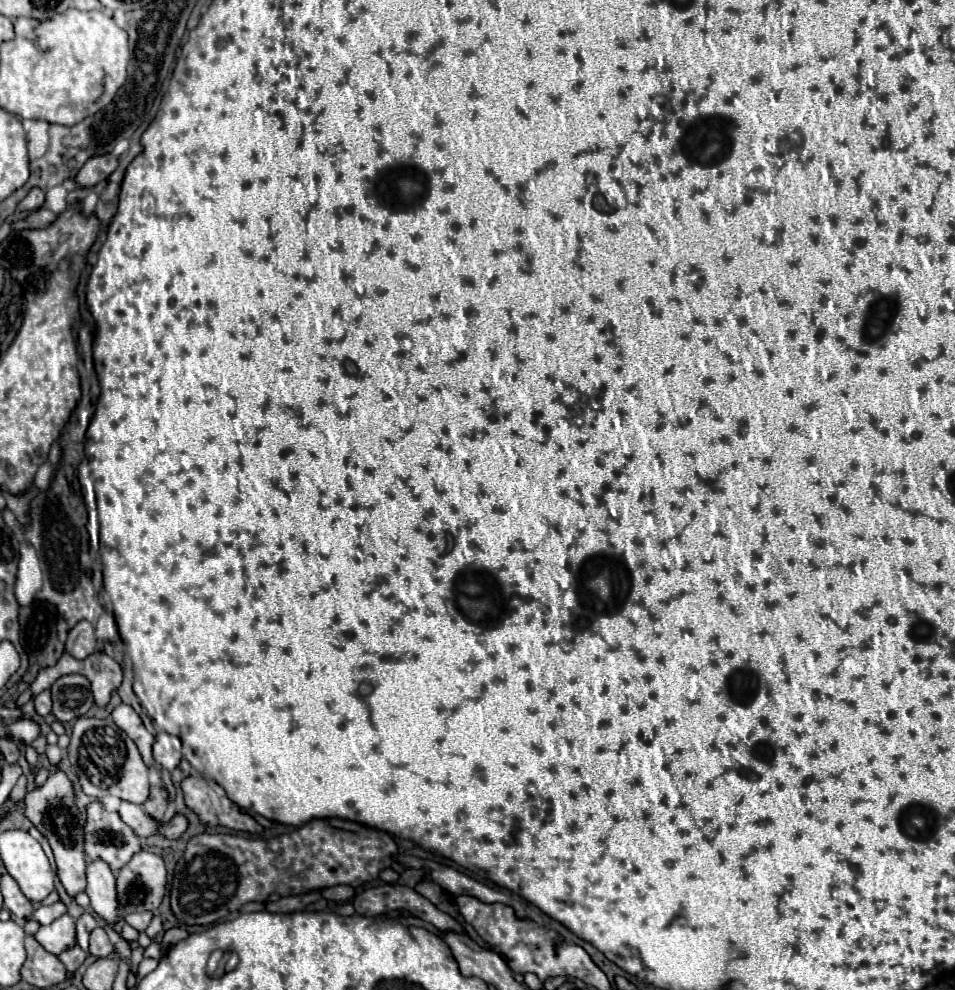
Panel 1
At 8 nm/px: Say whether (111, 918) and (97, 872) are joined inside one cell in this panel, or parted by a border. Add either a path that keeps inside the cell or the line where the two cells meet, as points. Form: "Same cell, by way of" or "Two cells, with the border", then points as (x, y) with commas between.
Same cell, by way of (94, 895)

